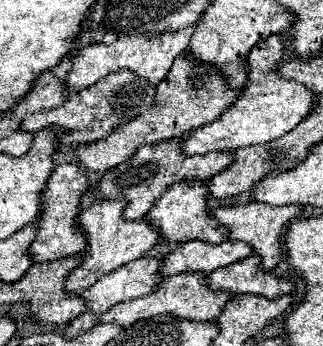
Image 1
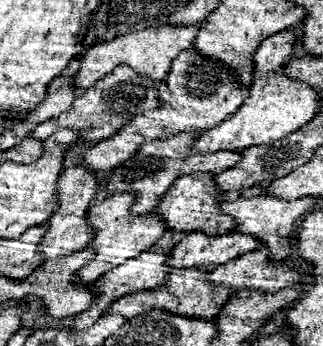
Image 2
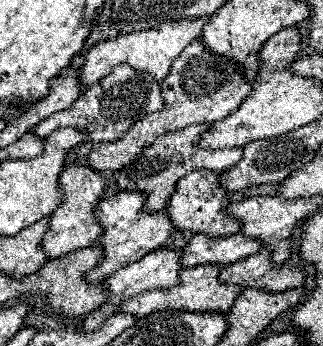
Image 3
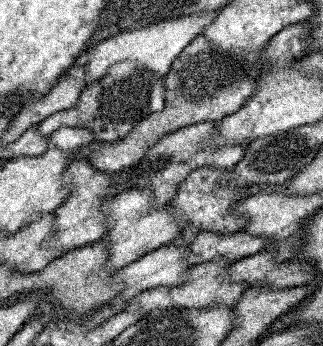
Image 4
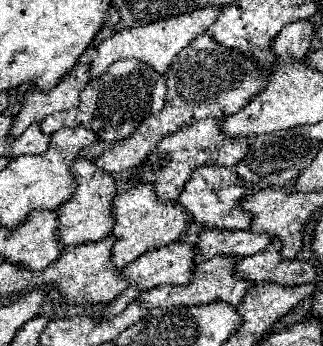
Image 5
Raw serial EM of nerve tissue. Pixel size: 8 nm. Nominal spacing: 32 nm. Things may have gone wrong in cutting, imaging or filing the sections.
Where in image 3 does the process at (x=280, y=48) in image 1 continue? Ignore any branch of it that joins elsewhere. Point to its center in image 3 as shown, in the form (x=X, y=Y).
(x=281, y=101)

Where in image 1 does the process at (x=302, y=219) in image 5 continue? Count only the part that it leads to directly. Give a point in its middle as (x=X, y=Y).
(x=260, y=227)

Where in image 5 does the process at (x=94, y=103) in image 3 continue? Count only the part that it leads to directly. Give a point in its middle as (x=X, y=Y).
(x=113, y=106)

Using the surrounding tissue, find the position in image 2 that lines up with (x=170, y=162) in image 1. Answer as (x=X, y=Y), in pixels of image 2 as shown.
(x=171, y=160)

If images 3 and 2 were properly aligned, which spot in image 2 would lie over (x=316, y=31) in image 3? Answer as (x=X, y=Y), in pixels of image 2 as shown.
(x=316, y=30)

